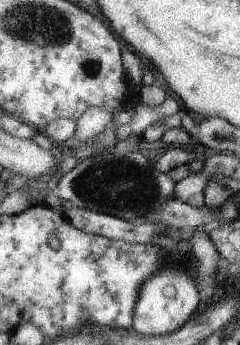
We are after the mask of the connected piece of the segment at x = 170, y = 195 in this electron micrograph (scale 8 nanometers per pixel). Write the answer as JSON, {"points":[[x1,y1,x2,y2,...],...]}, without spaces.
{"points":[[107,148,85,158,70,174,63,177,57,194,65,201,72,201,75,207,117,215,137,223,145,221,150,213,161,211,171,200,179,198,178,183,179,181,170,172,161,171,157,164,147,157,147,153,144,155,142,151,129,152,127,155,120,156,115,148]]}

